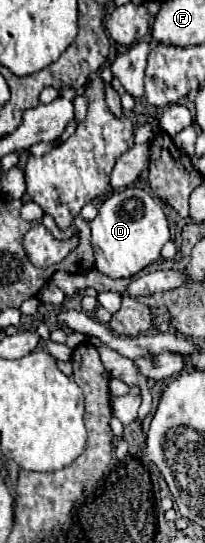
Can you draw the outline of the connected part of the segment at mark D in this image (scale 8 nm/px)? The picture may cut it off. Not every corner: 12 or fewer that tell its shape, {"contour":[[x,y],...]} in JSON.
{"contour":[[139,187],[91,221],[95,267],[111,279],[157,263],[171,237]]}

